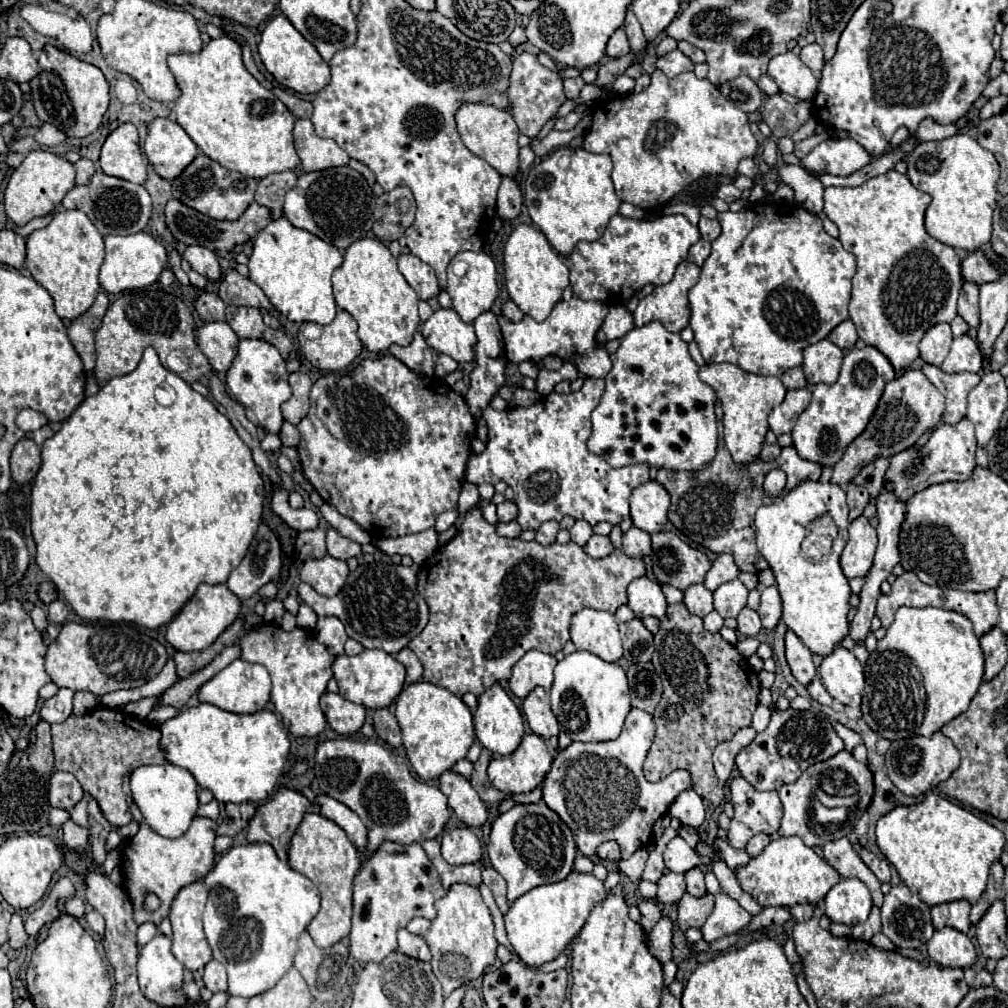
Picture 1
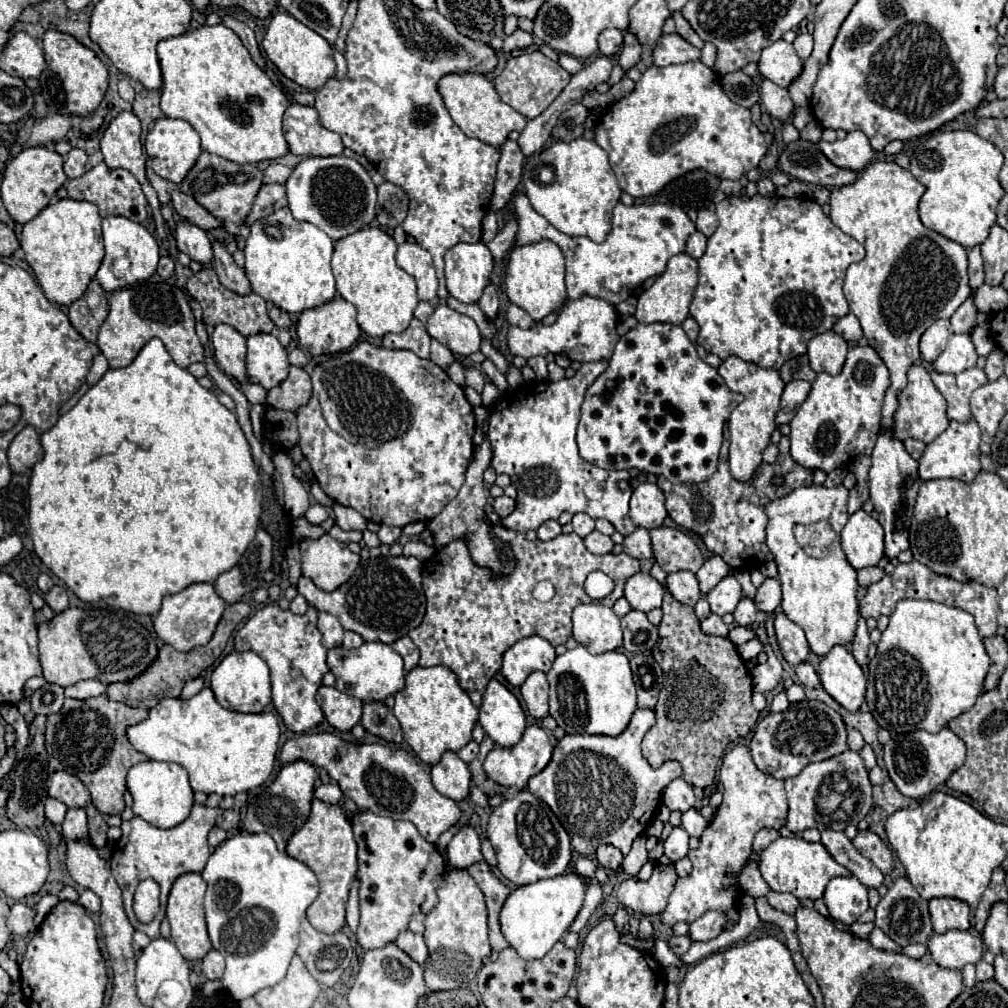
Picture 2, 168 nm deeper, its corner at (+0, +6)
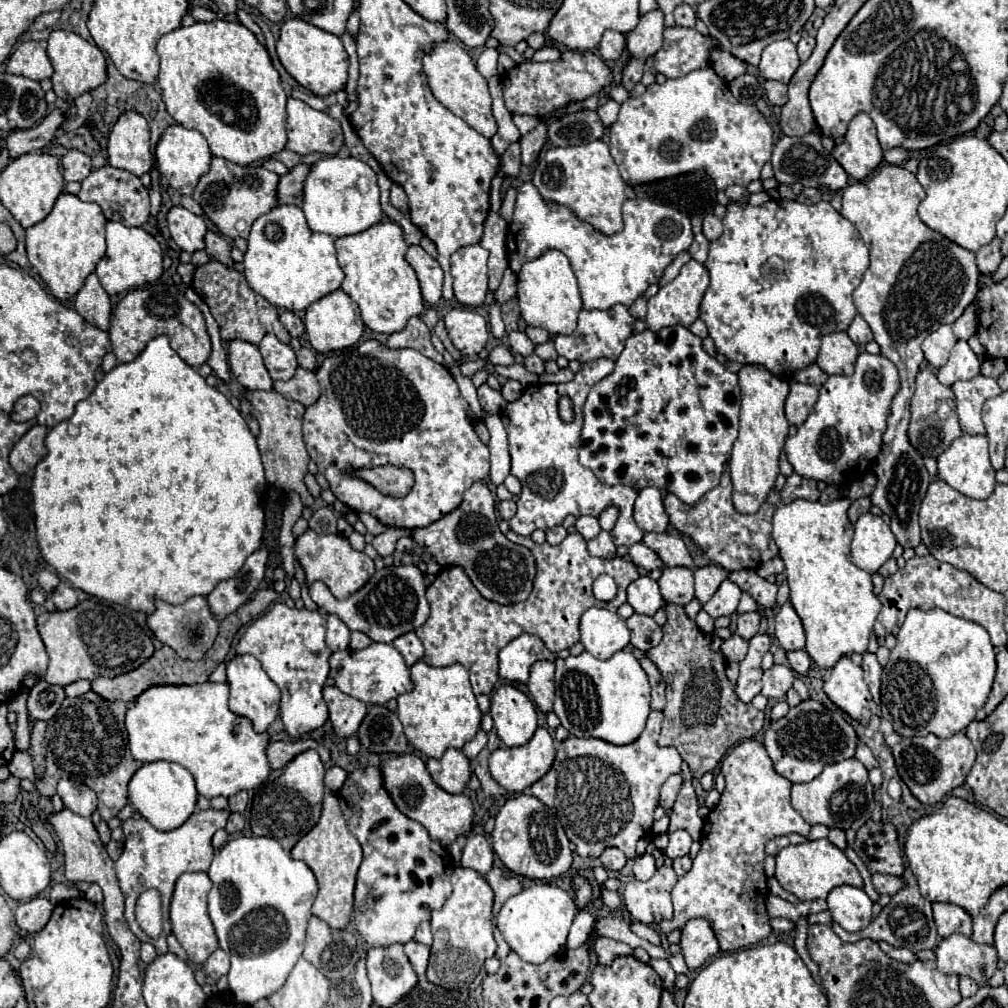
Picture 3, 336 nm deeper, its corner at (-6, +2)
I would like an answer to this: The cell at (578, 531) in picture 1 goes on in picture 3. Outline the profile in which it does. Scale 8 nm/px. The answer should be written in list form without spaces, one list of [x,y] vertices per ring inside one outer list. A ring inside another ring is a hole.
[[[579,516],[575,528],[577,528],[577,532],[579,532],[585,540],[591,540],[591,538],[595,538],[595,536],[601,532],[601,526],[599,526],[597,518],[593,518],[593,516]]]

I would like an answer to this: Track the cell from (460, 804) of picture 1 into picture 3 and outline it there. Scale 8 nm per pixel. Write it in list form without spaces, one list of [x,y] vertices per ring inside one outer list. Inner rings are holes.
[[[449,748],[439,760],[429,758],[427,770],[431,772],[431,778],[445,792],[451,792],[451,794],[461,794],[467,788],[471,778],[469,760],[463,756],[461,750],[455,750],[455,748]]]

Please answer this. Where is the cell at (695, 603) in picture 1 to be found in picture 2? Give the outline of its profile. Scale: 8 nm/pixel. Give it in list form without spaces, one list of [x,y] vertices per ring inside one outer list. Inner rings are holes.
[[[687,570],[671,572],[665,578],[665,586],[671,592],[671,596],[681,604],[695,606],[695,602],[701,598],[701,590],[693,572],[687,572]]]

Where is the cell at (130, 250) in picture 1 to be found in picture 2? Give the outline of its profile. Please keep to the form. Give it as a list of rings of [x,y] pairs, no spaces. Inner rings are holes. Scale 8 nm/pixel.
[[[107,216],[103,218],[103,240],[105,240],[105,258],[95,278],[105,292],[131,286],[155,274],[159,262],[159,244],[141,224],[123,216]]]

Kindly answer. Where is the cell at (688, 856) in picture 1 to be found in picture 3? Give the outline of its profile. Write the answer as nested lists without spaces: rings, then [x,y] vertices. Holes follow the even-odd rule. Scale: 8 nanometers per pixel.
[[[675,830],[675,832],[669,836],[669,846],[665,848],[665,854],[667,854],[669,858],[685,856],[685,854],[689,854],[691,844],[693,844],[693,840],[691,840],[689,832],[685,832],[685,830]]]

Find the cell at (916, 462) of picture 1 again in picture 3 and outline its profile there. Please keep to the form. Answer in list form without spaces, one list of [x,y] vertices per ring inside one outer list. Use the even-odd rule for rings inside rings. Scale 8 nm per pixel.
[[[963,434],[955,438],[953,444],[937,458],[937,478],[969,498],[987,498],[995,488],[995,470],[989,462],[987,438],[981,434]]]

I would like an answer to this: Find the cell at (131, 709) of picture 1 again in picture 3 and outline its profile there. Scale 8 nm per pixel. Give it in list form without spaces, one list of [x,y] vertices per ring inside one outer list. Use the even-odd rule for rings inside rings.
[[[261,590],[251,602],[243,604],[237,612],[229,614],[227,618],[223,618],[221,624],[219,624],[219,634],[217,634],[217,638],[215,638],[215,644],[207,650],[207,654],[205,654],[201,660],[197,660],[197,662],[183,660],[183,658],[179,658],[169,646],[163,646],[161,650],[157,650],[147,662],[143,662],[143,664],[141,664],[139,668],[135,668],[133,672],[121,674],[121,676],[117,676],[117,678],[97,678],[97,680],[93,680],[93,682],[91,682],[91,684],[93,684],[93,690],[95,690],[99,696],[103,696],[105,700],[111,700],[111,702],[113,702],[113,700],[131,702],[131,700],[135,700],[135,696],[141,696],[147,688],[151,688],[151,686],[155,686],[155,684],[187,684],[187,686],[193,686],[193,684],[207,682],[209,674],[225,660],[225,656],[227,656],[229,648],[231,648],[231,640],[235,638],[237,630],[239,630],[243,624],[249,624],[251,620],[255,620],[273,600],[277,600],[277,596],[279,596],[279,594],[275,594],[273,590]]]

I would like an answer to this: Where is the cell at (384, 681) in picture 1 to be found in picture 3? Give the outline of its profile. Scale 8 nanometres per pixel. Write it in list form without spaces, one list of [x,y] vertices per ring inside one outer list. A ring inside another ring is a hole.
[[[373,642],[363,650],[333,652],[329,662],[331,662],[331,678],[335,680],[335,686],[341,692],[365,704],[387,704],[391,698],[397,698],[403,692],[411,692],[413,688],[405,660],[391,644]]]

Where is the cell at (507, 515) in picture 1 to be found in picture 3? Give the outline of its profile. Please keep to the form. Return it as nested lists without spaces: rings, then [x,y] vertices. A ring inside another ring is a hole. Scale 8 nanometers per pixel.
[[[505,500],[505,502],[497,504],[497,510],[499,510],[499,516],[503,520],[511,520],[515,516],[515,512],[517,512],[517,504],[513,500]]]

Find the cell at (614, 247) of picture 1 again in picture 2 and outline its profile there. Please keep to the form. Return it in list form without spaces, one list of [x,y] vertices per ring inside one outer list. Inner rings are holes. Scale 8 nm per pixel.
[[[517,192],[513,204],[519,222],[515,246],[533,244],[539,240],[553,240],[567,260],[565,284],[569,300],[577,300],[581,296],[601,298],[611,304],[627,300],[647,278],[659,276],[665,270],[669,258],[681,254],[685,250],[689,234],[695,232],[695,224],[679,206],[667,204],[625,206],[623,202],[619,202],[613,210],[613,230],[609,232],[605,242],[597,244],[585,236],[567,236],[559,232],[541,214],[533,210],[529,198],[523,192]]]

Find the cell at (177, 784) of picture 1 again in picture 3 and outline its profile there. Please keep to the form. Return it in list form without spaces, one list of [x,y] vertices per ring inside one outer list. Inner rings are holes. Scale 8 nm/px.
[[[175,762],[143,764],[129,782],[129,802],[157,830],[175,830],[195,810],[195,804],[197,804],[195,780],[187,768],[183,768],[181,764],[175,764]]]

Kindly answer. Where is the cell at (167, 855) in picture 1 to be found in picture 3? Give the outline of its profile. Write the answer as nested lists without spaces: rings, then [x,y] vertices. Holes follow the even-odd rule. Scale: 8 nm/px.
[[[201,810],[195,812],[187,818],[187,822],[175,830],[169,832],[161,832],[157,828],[153,828],[145,818],[139,820],[125,820],[123,822],[123,832],[125,832],[125,848],[123,854],[119,856],[119,860],[115,862],[115,872],[117,872],[117,880],[121,886],[121,892],[125,896],[125,918],[127,924],[131,928],[131,932],[141,940],[141,942],[153,942],[157,954],[165,954],[167,952],[167,934],[171,932],[171,924],[169,924],[169,902],[171,902],[171,894],[175,888],[175,882],[181,874],[185,872],[207,872],[209,864],[213,860],[213,846],[211,846],[211,838],[219,828],[225,828],[227,818],[229,818],[231,810]],[[149,888],[157,888],[161,892],[163,898],[163,932],[159,938],[149,938],[137,924],[135,920],[135,900],[139,898],[141,892],[149,890]]]

